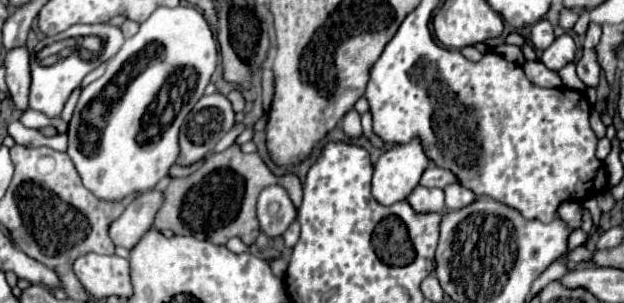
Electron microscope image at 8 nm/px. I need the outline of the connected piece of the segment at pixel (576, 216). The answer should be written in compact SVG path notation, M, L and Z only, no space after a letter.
M567 201L567 203L563 203L559 207L561 219L569 221L569 225L573 225L573 229L581 227L581 223L583 223L583 211L585 211L585 207L581 203L577 203L577 201Z

